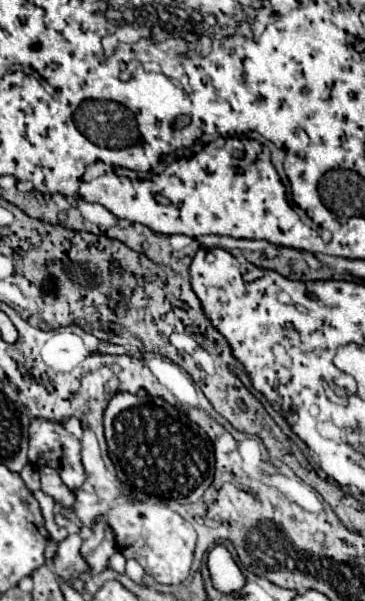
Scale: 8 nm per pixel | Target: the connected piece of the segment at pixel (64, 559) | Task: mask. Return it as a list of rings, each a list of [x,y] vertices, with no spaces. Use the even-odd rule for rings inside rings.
[[[70,534],[66,540],[58,542],[58,554],[54,558],[54,572],[64,580],[80,580],[88,570],[84,558],[80,556],[82,538],[80,534]]]

